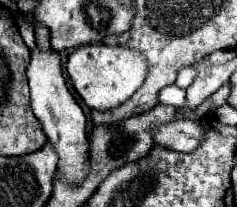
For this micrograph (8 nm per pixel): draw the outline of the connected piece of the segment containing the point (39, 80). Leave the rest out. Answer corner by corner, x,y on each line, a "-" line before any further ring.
35,48
27,66
27,78
31,90
31,110
35,118
41,122
49,144
59,156
57,174
65,174
65,182
73,182
75,186
77,182
81,182
81,178
85,178
85,170
89,170
89,140
85,130
87,118
67,88
59,54
53,50
43,52

